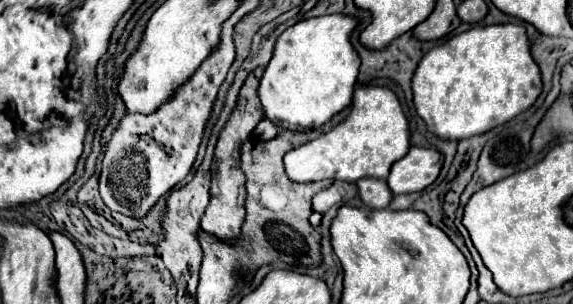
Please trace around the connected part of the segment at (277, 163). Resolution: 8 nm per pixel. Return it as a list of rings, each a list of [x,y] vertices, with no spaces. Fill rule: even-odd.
[[[329,122],[327,126],[323,128],[317,128],[317,130],[311,130],[311,132],[293,132],[293,130],[283,130],[277,138],[265,142],[261,138],[249,138],[243,146],[241,146],[241,168],[247,176],[247,200],[249,202],[257,202],[259,200],[259,190],[261,186],[265,184],[275,184],[279,186],[281,190],[289,190],[293,188],[293,182],[285,178],[285,168],[283,168],[283,156],[293,150],[295,146],[301,146],[303,142],[311,140],[311,138],[317,138],[319,134],[323,134],[327,128],[331,128],[335,122]]]

